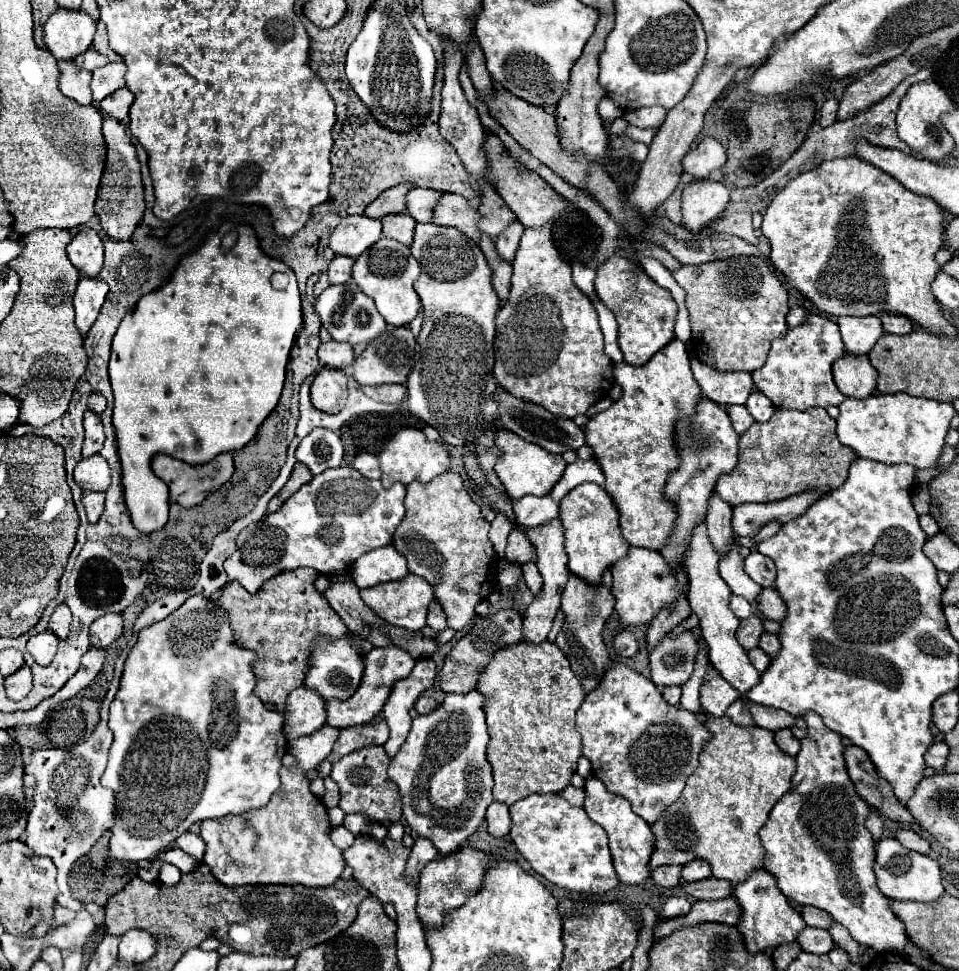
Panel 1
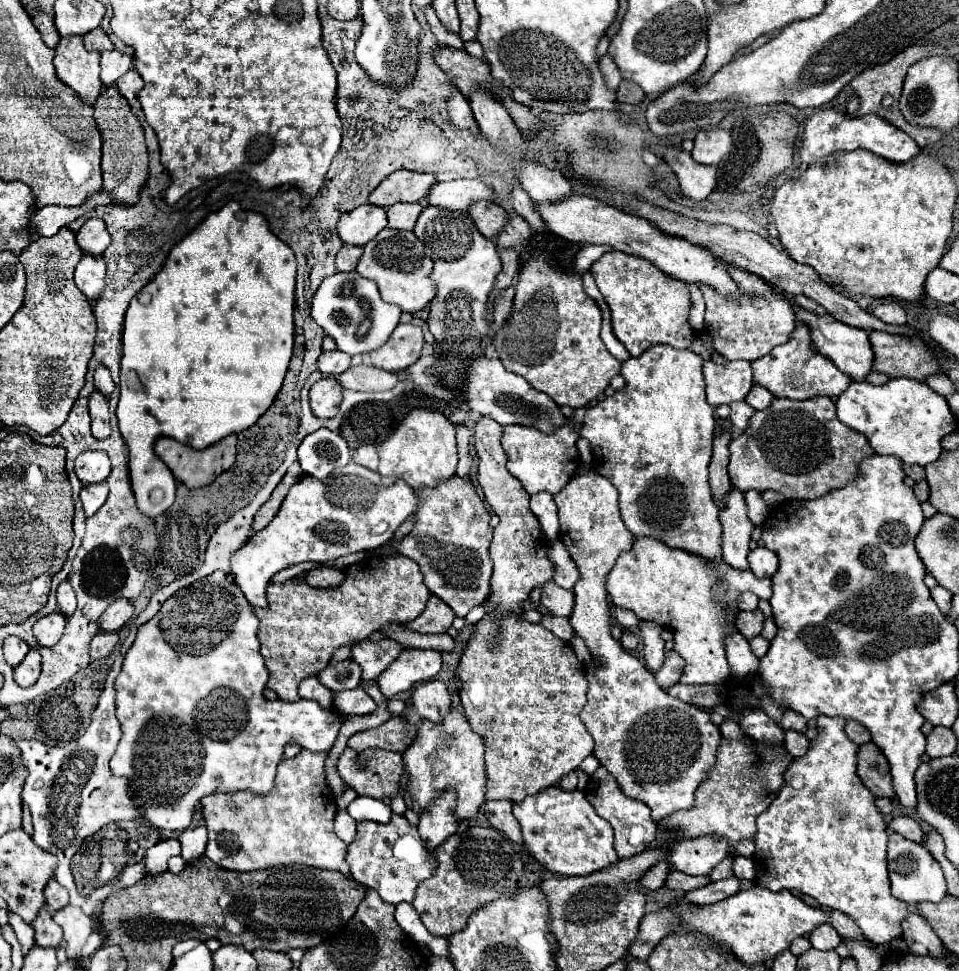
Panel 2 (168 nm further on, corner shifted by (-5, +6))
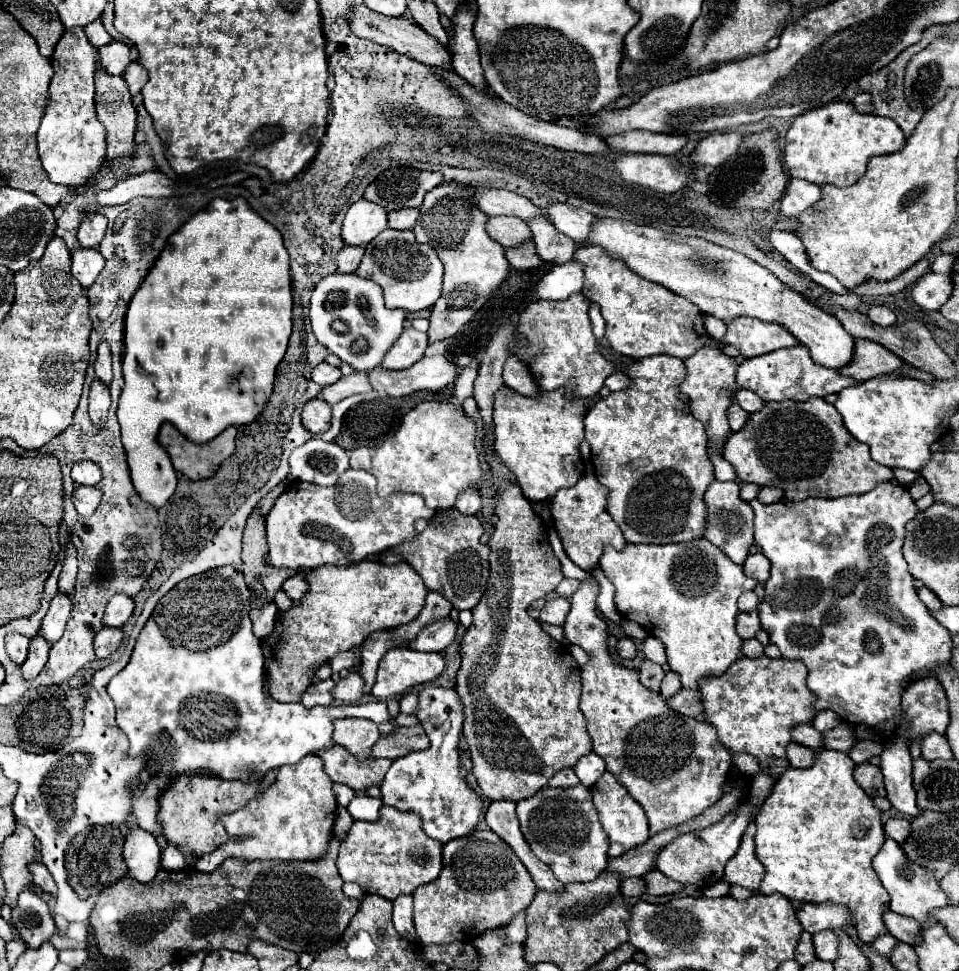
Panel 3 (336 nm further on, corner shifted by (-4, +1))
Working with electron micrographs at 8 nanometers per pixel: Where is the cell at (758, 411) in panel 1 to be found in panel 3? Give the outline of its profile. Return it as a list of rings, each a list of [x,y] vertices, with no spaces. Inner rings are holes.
[[[739,390],[735,398],[737,398],[737,404],[745,412],[749,412],[749,414],[753,414],[753,412],[757,412],[757,410],[763,408],[763,400],[755,392],[751,392],[751,390]]]

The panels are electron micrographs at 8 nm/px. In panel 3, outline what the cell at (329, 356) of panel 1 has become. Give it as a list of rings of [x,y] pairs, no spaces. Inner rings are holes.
[[[327,362],[319,364],[319,366],[311,372],[311,380],[313,380],[313,382],[317,382],[319,386],[335,384],[339,378],[341,378],[341,370],[339,370],[339,368],[335,368],[335,366],[329,366]]]

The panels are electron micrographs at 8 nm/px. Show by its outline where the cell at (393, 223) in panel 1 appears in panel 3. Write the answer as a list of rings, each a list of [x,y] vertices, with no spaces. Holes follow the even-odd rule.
[[[407,208],[407,210],[393,210],[389,212],[389,226],[399,228],[399,230],[411,230],[415,220],[417,220],[419,210],[417,208]]]

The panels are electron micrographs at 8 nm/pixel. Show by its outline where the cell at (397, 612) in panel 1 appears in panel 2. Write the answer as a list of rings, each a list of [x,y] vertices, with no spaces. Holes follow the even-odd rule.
[[[404,555],[370,557],[350,565],[344,573],[346,581],[336,589],[314,589],[302,577],[270,583],[266,589],[268,607],[252,607],[254,615],[260,619],[258,639],[270,671],[266,687],[276,691],[286,703],[300,699],[300,681],[318,675],[318,671],[330,663],[338,647],[354,639],[366,639],[372,631],[390,621],[414,621],[426,609],[430,591],[424,585],[420,567]]]

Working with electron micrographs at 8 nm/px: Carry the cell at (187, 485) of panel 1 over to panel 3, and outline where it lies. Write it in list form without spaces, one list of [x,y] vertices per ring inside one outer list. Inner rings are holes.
[[[163,424],[159,432],[159,444],[169,452],[177,472],[191,480],[201,480],[213,476],[219,464],[235,452],[235,432],[235,426],[229,426],[213,440],[195,444],[187,440],[173,424]]]

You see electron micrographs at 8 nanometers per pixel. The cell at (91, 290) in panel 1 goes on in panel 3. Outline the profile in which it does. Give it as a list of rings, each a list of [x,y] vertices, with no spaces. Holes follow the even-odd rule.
[[[75,248],[71,252],[71,260],[71,274],[81,282],[83,288],[89,288],[105,266],[105,258],[97,248]]]

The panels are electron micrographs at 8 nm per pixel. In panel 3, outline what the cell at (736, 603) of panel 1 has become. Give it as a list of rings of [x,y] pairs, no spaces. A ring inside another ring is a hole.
[[[745,592],[739,596],[739,612],[749,612],[755,610],[759,604],[759,598],[755,592]]]

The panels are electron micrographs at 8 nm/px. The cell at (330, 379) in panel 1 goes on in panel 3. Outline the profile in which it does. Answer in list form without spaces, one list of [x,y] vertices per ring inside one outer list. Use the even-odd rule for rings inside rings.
[[[319,398],[309,400],[303,406],[301,422],[303,422],[305,430],[309,430],[313,434],[327,432],[331,426],[331,406],[327,406],[327,402],[319,402]]]

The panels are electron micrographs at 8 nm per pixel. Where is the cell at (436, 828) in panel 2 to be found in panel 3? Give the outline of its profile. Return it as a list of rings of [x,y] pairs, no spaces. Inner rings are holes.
[[[425,686],[419,692],[417,718],[431,738],[431,746],[423,752],[411,752],[391,764],[381,782],[383,804],[421,816],[427,836],[449,842],[475,830],[483,814],[483,798],[463,778],[459,764],[459,736],[463,730],[463,704],[453,688]]]

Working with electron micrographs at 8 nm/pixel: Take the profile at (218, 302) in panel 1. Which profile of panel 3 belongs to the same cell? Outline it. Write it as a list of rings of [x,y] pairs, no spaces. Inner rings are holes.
[[[215,198],[205,210],[197,212],[191,216],[171,238],[167,240],[167,246],[159,254],[155,266],[149,270],[147,278],[141,282],[139,290],[133,294],[129,302],[129,310],[125,316],[125,358],[123,358],[123,378],[125,386],[119,396],[119,408],[117,408],[117,418],[121,424],[121,440],[127,452],[127,462],[131,470],[131,480],[135,490],[145,502],[153,502],[157,508],[161,508],[171,494],[175,492],[177,486],[177,474],[173,470],[173,464],[169,458],[163,458],[163,448],[157,442],[157,434],[161,424],[171,422],[177,426],[179,432],[183,432],[187,438],[193,442],[209,442],[217,434],[221,434],[227,426],[241,426],[247,422],[253,422],[261,410],[267,398],[271,396],[273,390],[273,380],[275,380],[275,370],[277,364],[281,362],[287,342],[291,336],[291,310],[293,310],[293,296],[291,296],[291,276],[289,276],[289,254],[283,246],[283,238],[279,230],[275,230],[269,222],[265,222],[249,204],[245,198],[235,198],[235,200],[223,200]]]

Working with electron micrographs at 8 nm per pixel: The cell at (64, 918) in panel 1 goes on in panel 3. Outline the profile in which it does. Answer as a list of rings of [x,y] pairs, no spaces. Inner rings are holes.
[[[37,860],[37,862],[31,862],[29,866],[29,872],[33,876],[33,884],[37,890],[43,890],[43,892],[49,892],[49,894],[55,894],[55,882],[49,874],[49,870]]]

